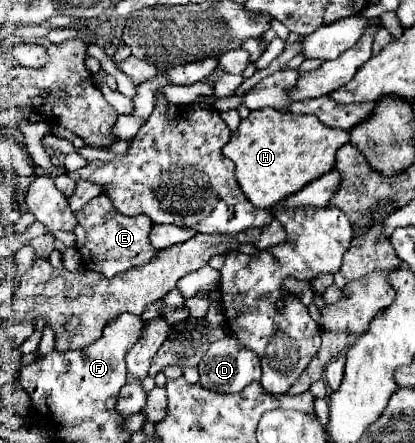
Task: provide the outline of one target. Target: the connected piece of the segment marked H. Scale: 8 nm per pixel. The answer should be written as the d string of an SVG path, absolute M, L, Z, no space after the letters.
M263 108L253 110L245 120L241 120L239 128L231 134L231 140L223 146L223 156L235 162L235 178L243 190L243 194L249 198L251 204L257 208L273 208L277 202L285 200L285 196L291 196L305 188L309 182L317 180L325 172L329 172L335 164L335 152L349 142L349 134L325 126L317 116L305 116L305 114L279 114L275 108Z

